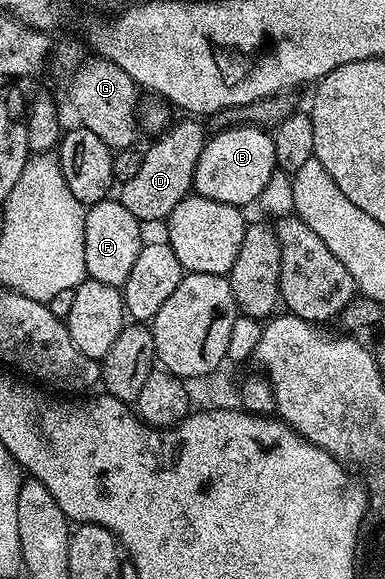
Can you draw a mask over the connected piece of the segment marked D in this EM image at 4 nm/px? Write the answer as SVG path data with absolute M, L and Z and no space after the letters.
M179 118L179 120L170 125L166 129L165 134L158 137L156 144L151 144L145 148L143 152L143 161L139 172L134 178L129 178L129 182L119 184L117 188L117 199L125 206L125 210L129 210L129 214L133 214L141 222L147 220L166 221L173 209L188 196L192 191L191 183L193 182L193 174L197 170L197 158L201 158L201 150L207 145L209 132L202 128L200 121L195 118Z

